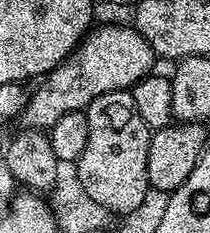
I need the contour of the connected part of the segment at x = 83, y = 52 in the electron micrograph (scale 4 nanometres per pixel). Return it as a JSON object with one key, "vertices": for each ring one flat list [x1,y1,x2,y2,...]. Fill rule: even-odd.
{"vertices":[[132,25,99,26,60,66,40,79,41,87,37,91,34,89,30,93,23,115,28,129,48,131,55,120,67,116,67,112,85,110,89,102,95,100,95,96,103,96,103,92,130,89,154,69,155,55,151,44,147,44,145,37]]}

